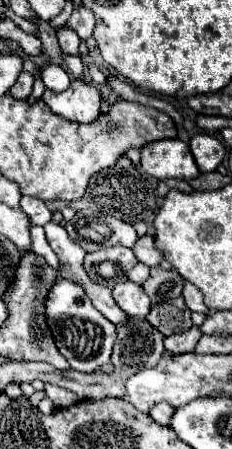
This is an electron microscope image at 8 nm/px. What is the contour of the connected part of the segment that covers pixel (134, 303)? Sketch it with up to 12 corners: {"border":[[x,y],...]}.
{"border":[[126,280],[114,286],[116,304],[134,318],[146,318],[150,298]]}

